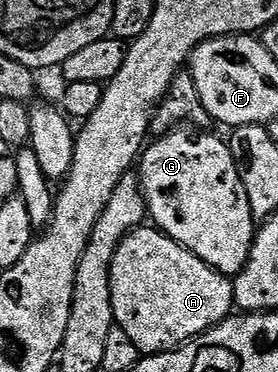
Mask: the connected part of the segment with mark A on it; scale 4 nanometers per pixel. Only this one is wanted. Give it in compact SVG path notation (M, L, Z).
M141 225L121 241L114 253L110 289L115 326L120 327L145 356L174 351L180 344L195 339L203 331L210 330L215 323L220 323L233 314L232 285L233 280L229 276L203 263L197 255L175 243L163 231L152 225Z

